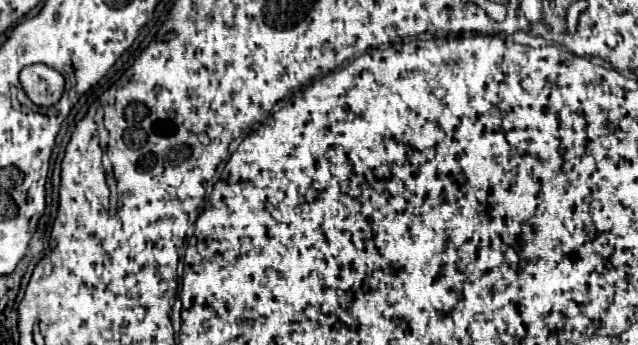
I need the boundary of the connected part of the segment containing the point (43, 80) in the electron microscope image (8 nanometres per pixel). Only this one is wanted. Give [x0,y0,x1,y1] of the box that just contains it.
[20,64,64,106]

